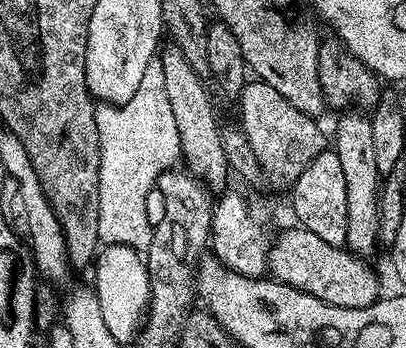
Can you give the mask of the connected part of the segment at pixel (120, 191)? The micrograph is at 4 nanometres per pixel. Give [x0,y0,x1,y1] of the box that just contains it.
[95,58,182,249]

